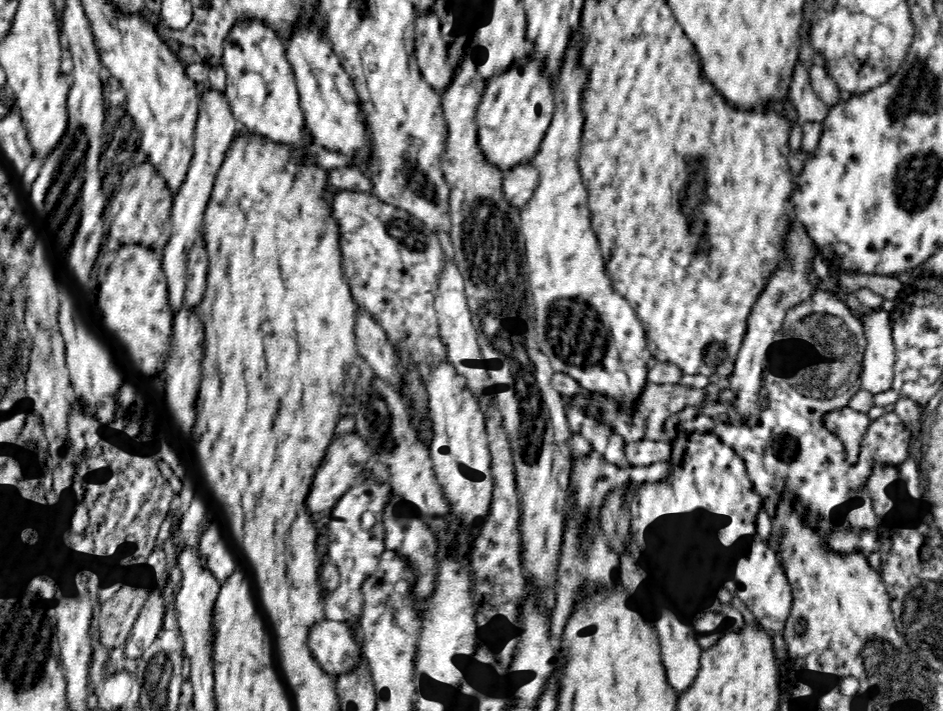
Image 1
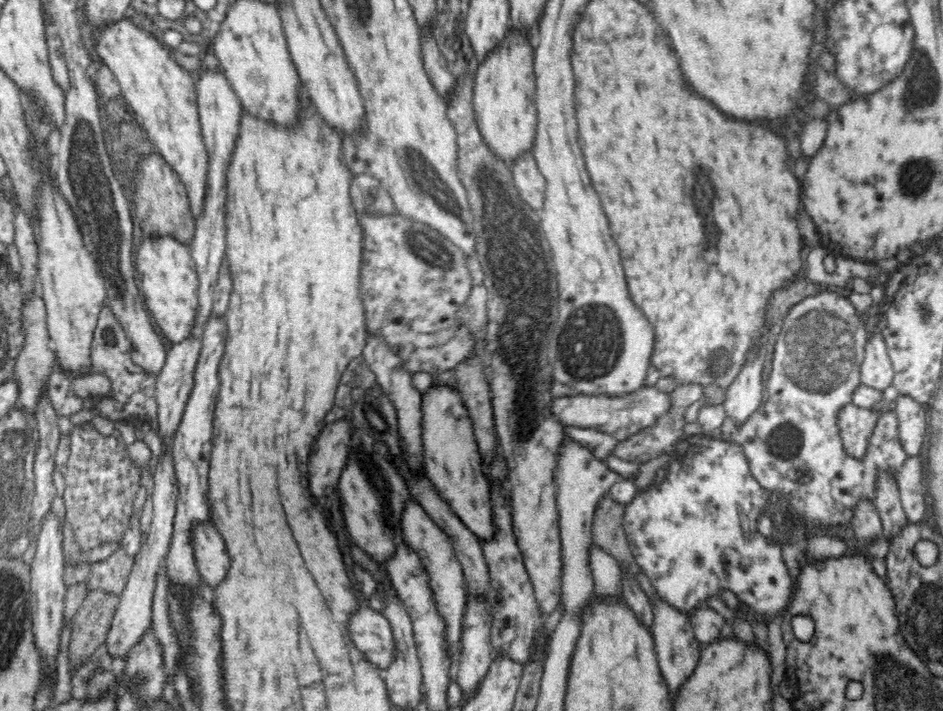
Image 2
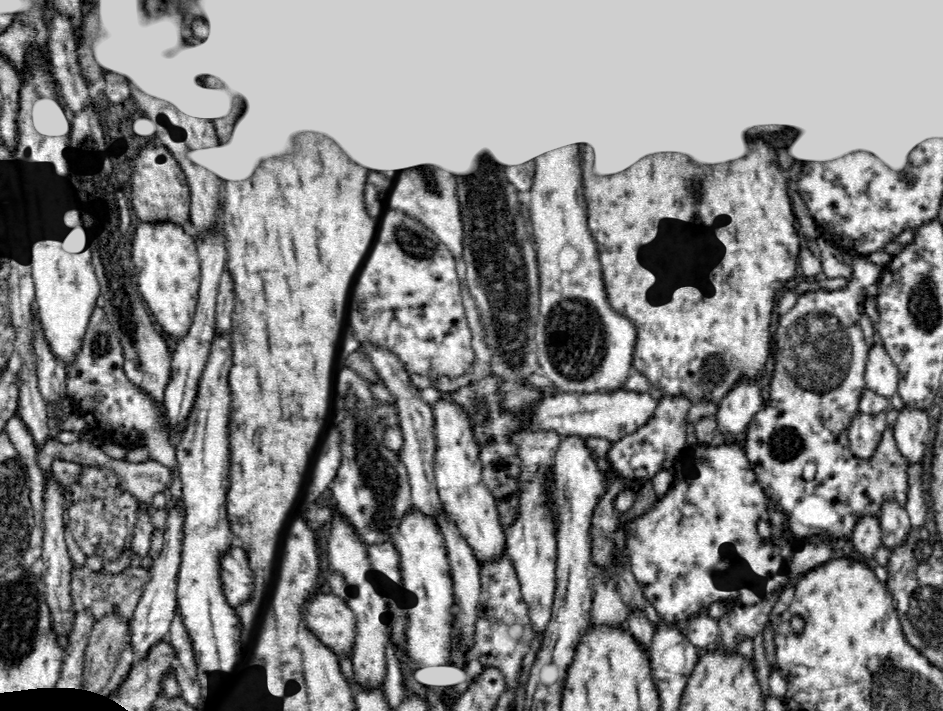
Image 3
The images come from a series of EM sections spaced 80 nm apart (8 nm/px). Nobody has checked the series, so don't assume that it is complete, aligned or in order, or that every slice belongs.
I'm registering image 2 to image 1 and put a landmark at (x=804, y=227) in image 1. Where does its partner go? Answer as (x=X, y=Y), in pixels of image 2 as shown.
(x=803, y=223)

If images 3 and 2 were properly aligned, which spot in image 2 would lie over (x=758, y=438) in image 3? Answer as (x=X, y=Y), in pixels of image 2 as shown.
(x=759, y=433)

